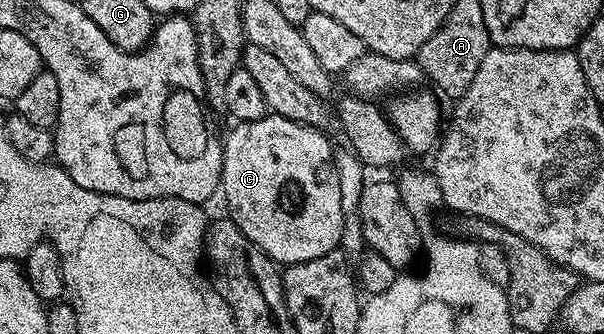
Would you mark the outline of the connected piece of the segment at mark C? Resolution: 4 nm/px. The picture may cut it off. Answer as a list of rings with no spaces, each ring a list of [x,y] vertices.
[[[268,113],[248,123],[236,122],[223,145],[223,178],[221,195],[227,198],[229,218],[256,243],[276,264],[290,265],[313,261],[336,250],[343,241],[341,185],[337,185],[337,169],[333,146],[318,126],[307,126],[295,120]]]

